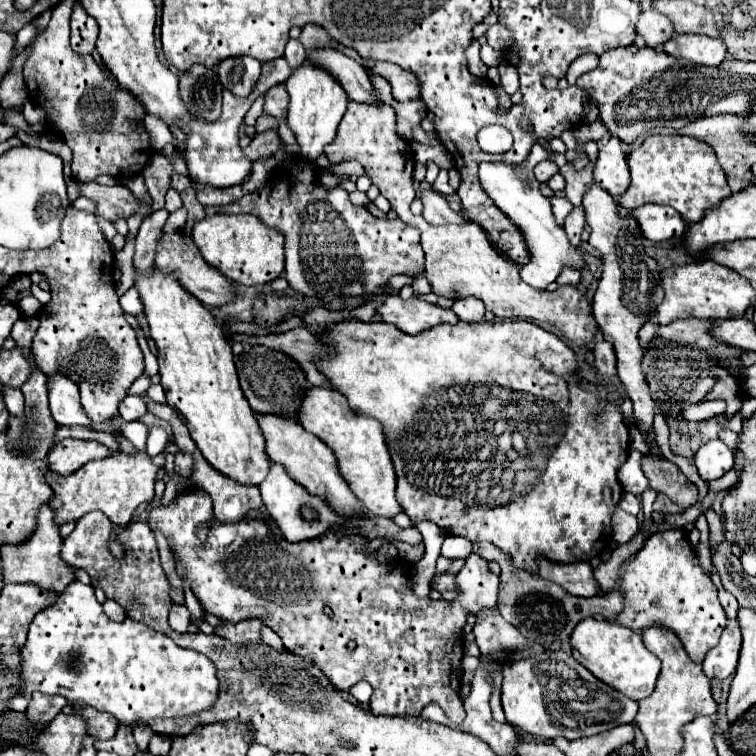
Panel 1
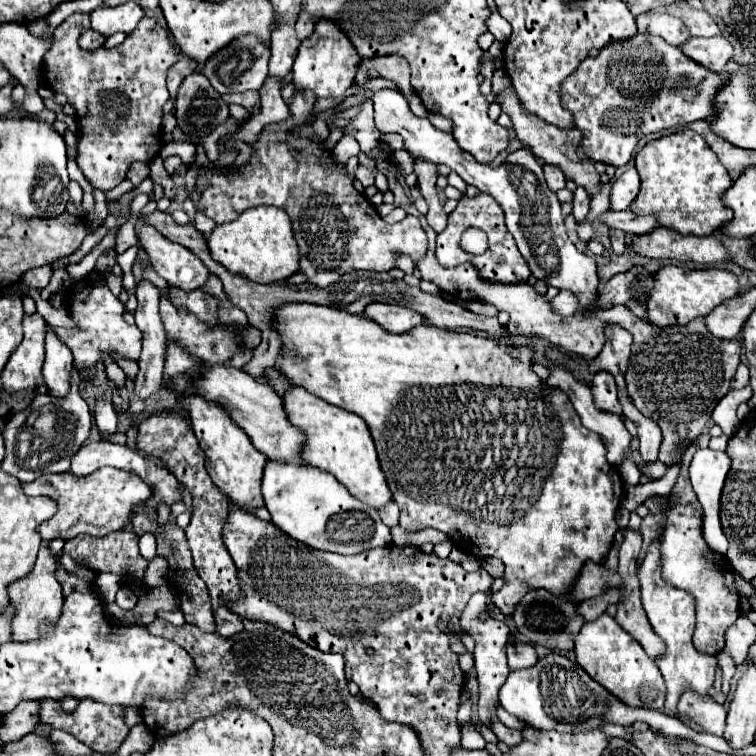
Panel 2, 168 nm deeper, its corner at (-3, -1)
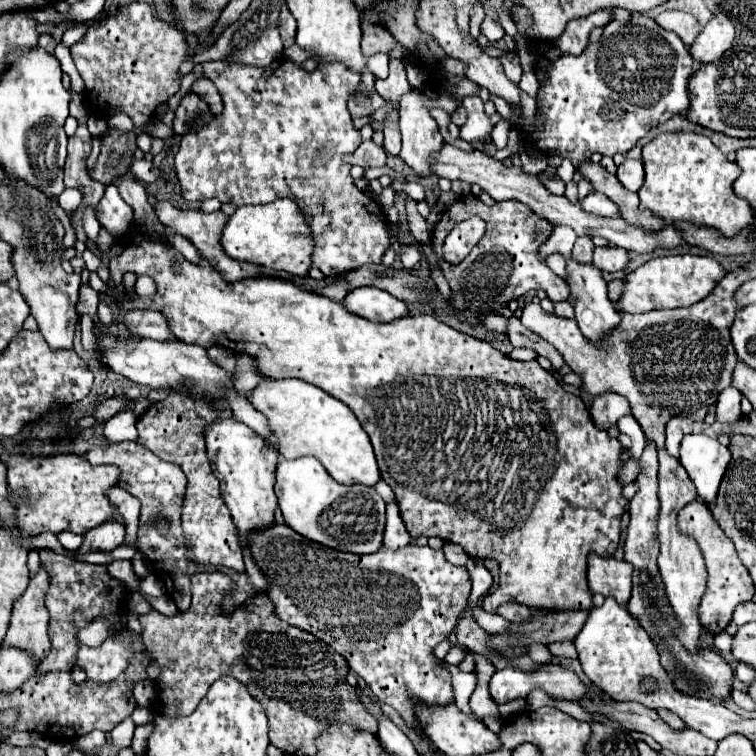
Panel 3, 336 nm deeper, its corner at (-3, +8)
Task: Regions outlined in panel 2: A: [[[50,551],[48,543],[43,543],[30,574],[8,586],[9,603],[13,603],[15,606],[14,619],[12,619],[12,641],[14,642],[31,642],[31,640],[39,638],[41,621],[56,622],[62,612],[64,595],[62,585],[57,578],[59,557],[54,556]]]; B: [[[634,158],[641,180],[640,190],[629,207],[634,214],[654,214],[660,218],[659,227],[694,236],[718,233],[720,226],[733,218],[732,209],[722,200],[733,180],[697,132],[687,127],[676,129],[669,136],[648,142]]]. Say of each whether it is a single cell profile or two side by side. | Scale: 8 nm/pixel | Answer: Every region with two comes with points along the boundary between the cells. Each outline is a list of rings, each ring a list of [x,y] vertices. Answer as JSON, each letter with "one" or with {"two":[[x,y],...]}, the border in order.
{"A":"one","B":"one"}

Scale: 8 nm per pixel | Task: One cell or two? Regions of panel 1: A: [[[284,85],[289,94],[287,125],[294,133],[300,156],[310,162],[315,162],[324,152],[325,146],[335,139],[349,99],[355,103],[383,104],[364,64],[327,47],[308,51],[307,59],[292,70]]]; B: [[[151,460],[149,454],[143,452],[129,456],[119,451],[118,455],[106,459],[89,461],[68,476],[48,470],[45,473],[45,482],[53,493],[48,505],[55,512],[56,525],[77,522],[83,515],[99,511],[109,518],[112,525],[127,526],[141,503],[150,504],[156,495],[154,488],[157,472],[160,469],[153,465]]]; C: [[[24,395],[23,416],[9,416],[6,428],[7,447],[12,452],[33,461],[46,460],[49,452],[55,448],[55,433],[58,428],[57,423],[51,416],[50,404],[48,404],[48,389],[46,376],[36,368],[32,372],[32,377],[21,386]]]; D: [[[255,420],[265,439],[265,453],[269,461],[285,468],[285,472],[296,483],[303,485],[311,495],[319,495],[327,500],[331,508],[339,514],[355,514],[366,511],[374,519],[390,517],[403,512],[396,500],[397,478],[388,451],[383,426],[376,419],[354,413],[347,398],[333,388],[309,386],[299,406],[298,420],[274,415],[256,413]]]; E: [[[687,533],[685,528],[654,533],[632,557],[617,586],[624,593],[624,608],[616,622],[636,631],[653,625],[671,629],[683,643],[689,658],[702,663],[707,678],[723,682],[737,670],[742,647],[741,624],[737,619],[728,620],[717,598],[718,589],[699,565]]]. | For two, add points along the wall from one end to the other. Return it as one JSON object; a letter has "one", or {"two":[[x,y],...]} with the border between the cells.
{"A":{"two":[[307,59],[330,72],[338,80],[348,99]]},"B":"one","C":"one","D":{"two":[[298,420],[330,450],[334,456],[336,469],[361,503],[363,510]]},"E":{"two":[[728,620],[716,645],[705,655],[702,662]]}}

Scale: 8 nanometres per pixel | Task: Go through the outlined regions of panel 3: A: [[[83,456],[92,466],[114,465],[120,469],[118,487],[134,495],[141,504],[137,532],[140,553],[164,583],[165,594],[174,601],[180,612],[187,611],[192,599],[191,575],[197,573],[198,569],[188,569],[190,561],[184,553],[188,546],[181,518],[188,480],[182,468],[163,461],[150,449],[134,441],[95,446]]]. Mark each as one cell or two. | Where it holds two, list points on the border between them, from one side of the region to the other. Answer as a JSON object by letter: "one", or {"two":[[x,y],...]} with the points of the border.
{"A":"one"}

